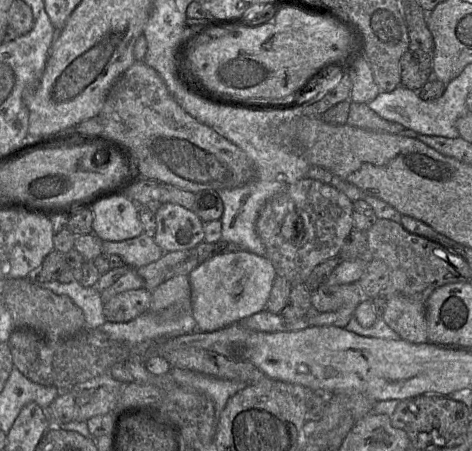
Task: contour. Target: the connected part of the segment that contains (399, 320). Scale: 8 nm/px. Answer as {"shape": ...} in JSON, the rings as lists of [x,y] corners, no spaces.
{"shape":[[[402,295],[392,296],[387,299],[382,319],[405,341],[414,344],[429,341],[426,303]]]}

